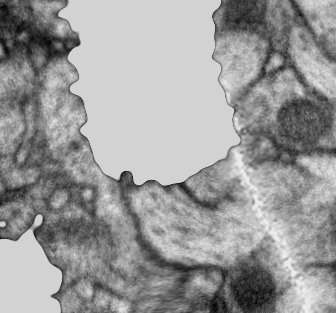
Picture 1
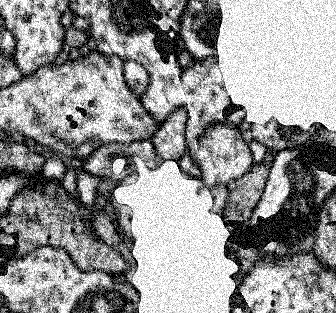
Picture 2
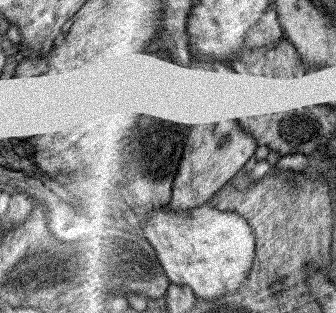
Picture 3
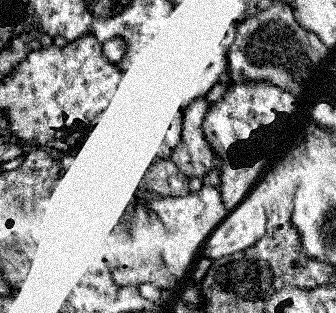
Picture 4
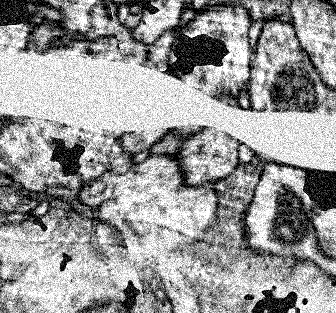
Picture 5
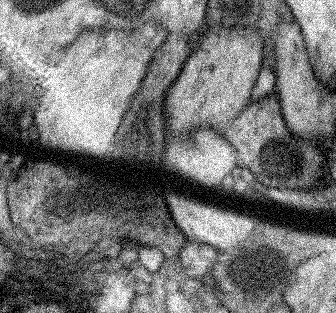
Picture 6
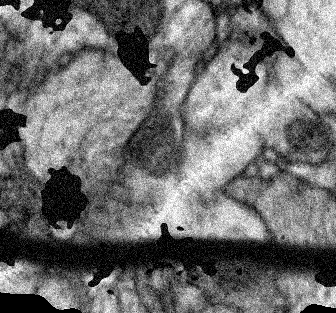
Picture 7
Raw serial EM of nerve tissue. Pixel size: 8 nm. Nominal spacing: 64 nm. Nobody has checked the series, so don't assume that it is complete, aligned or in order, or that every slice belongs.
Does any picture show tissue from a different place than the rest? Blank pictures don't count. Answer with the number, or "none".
none

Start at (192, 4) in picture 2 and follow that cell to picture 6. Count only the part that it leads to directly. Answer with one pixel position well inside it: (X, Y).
(248, 0)

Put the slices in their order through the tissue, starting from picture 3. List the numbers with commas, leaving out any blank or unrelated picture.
3, 7, 6, 1, 4, 5, 2

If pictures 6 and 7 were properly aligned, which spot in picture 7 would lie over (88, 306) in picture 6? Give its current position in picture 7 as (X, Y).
(80, 281)

